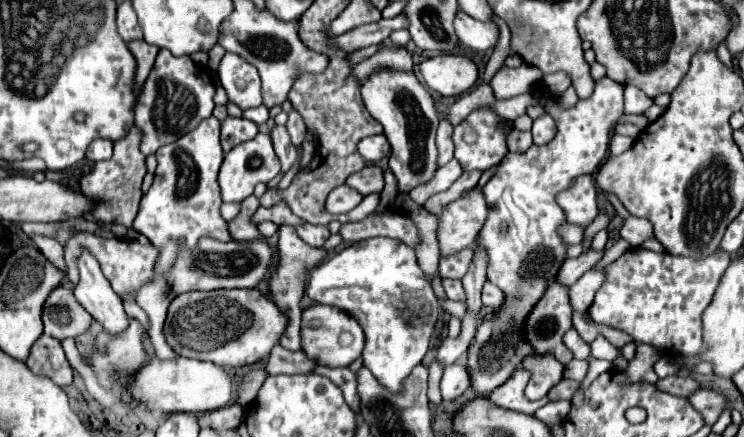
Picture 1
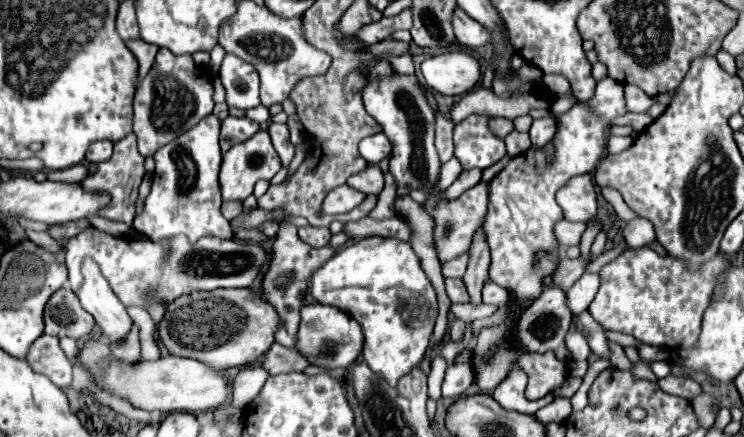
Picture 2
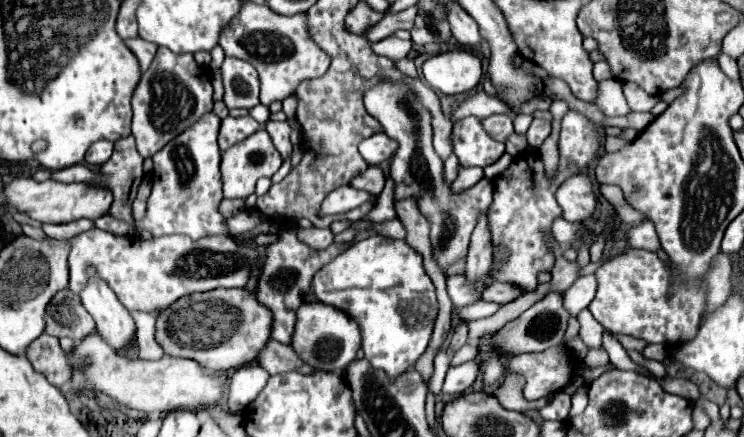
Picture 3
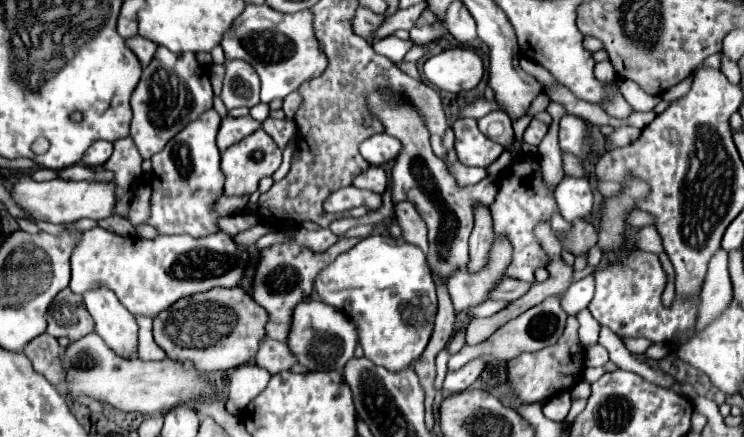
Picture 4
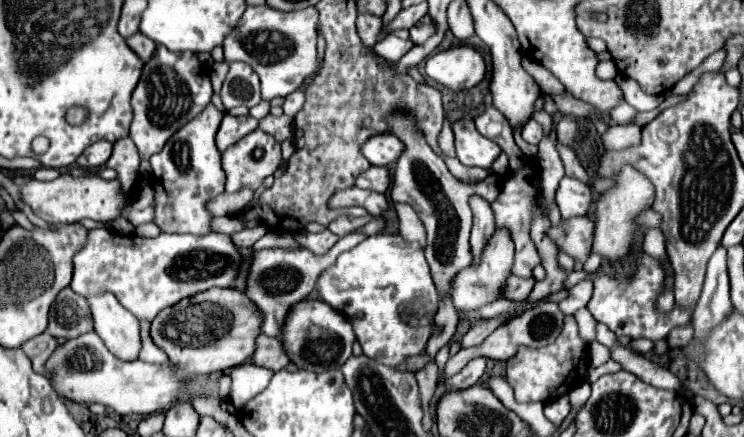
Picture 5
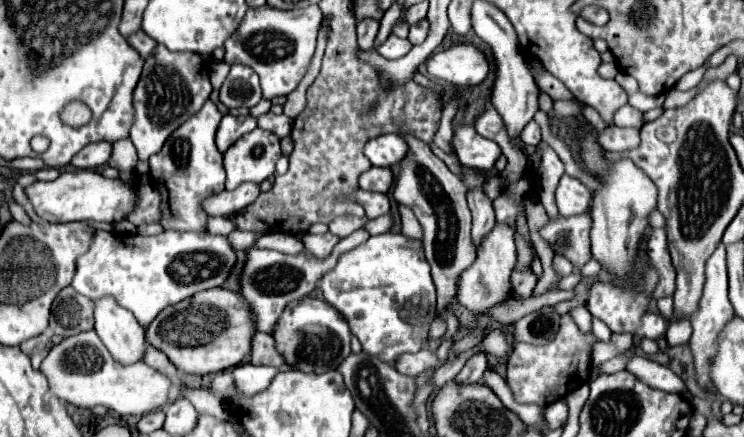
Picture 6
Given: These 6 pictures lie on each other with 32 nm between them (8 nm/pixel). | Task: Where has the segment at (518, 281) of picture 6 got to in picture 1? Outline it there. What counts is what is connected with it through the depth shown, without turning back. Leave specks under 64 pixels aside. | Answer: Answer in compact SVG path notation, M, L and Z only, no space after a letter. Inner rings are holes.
M484 282L484 288L482 288L482 302L484 302L484 306L486 308L494 308L494 306L498 306L500 302L502 302L502 292L500 292L500 288L496 288L494 284L490 284L490 282Z

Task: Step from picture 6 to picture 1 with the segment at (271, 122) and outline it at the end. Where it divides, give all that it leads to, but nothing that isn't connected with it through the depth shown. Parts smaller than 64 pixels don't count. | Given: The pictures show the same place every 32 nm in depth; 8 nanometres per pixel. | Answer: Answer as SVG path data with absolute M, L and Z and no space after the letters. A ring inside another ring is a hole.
M276 126L272 130L272 142L274 142L276 156L278 156L280 164L282 164L282 174L286 174L294 166L294 162L298 160L298 150L292 146L290 136L288 136L284 126Z

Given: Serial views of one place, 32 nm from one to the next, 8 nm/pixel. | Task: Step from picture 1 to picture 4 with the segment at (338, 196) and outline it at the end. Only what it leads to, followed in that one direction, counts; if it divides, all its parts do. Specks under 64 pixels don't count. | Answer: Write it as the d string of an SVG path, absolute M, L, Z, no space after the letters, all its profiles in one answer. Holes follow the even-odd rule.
M354 186L340 188L332 192L324 202L324 212L346 212L356 206L368 206L370 210L376 210L380 206L380 194L374 194L370 190L360 190Z

